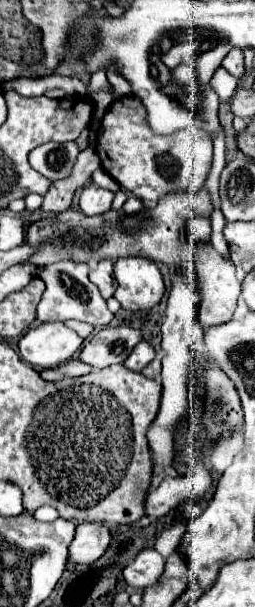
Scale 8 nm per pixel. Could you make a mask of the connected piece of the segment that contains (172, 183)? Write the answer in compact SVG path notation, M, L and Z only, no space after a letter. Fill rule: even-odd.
M134 96L118 98L102 118L96 154L100 166L122 190L142 200L144 208L154 208L158 200L172 192L198 192L212 166L212 140L198 128L188 128L172 136L158 136L146 124L146 110Z

